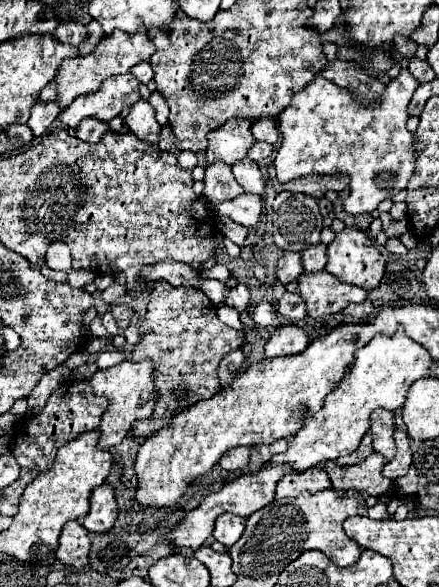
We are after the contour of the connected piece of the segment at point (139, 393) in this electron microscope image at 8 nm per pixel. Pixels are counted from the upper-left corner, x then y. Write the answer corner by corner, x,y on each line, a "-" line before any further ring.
143,360
143,362
119,362
117,366
111,366
107,370
97,370
89,382
93,386
93,394
95,396
107,396
109,398
109,406
103,412
101,418
101,440
99,440
99,448
107,450
115,444
119,444
127,432
131,430
135,420
147,420
153,414
153,406
155,406
155,384
151,378
153,372
153,362
151,360

